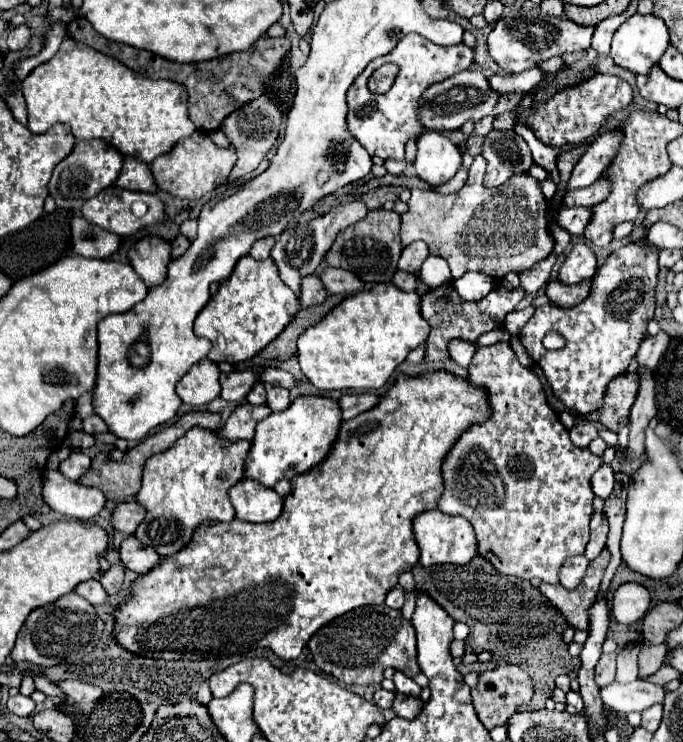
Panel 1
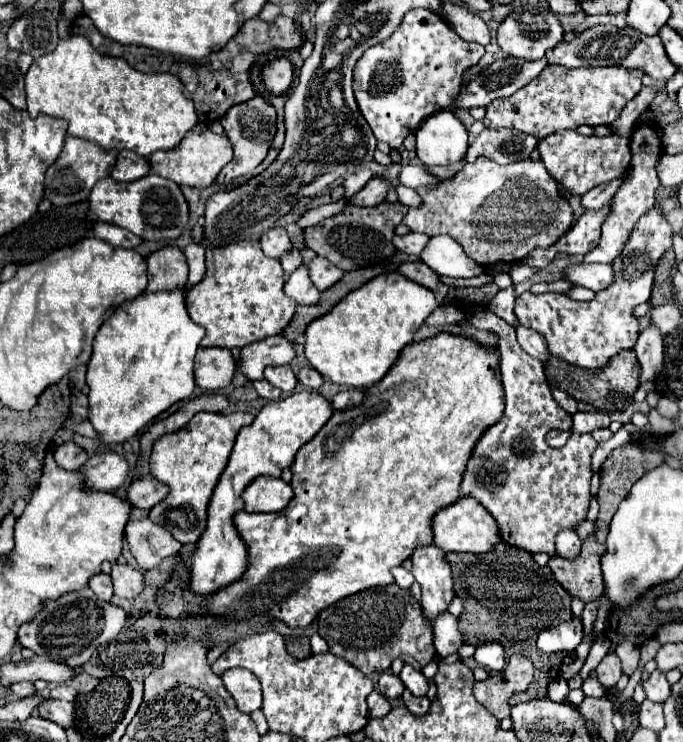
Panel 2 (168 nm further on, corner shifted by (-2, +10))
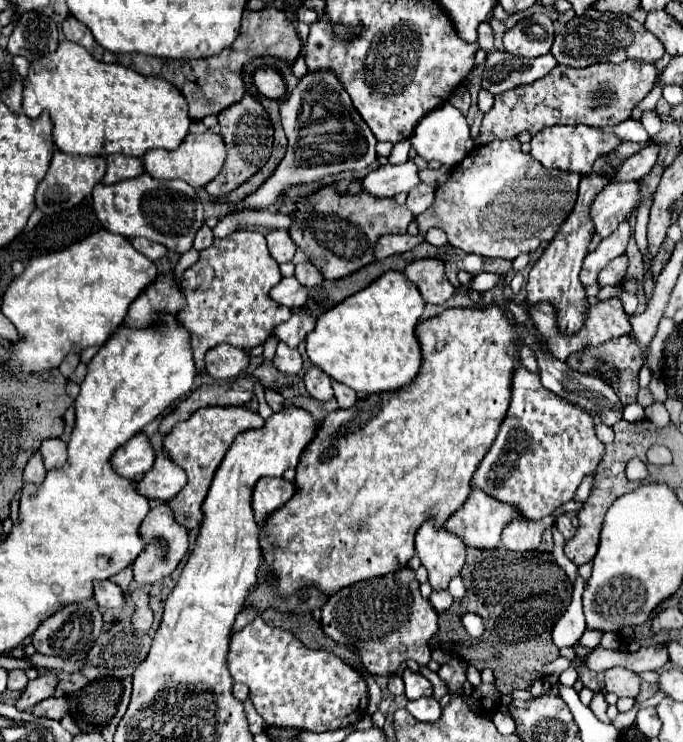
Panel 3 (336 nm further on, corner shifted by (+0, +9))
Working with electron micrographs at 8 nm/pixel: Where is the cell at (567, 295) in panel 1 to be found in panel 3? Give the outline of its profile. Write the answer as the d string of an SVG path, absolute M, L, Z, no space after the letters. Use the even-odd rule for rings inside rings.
M620 255L616 257L614 261L610 261L598 275L598 285L604 287L604 285L616 285L616 283L622 283L624 275L626 275L626 269L628 269L628 255Z

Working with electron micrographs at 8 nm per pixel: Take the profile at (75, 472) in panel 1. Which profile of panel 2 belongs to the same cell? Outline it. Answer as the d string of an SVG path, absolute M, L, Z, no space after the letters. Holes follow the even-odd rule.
M66 442L66 444L62 444L62 446L58 446L54 450L54 458L56 458L56 462L58 462L60 468L64 468L64 470L76 470L76 468L84 466L90 456L78 444Z

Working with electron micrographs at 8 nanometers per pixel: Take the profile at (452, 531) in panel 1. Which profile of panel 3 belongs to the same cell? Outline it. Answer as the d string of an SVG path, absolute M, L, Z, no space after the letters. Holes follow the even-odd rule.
M472 489L466 503L446 521L448 531L462 537L468 547L494 549L500 543L502 529L518 517L518 511L484 491Z

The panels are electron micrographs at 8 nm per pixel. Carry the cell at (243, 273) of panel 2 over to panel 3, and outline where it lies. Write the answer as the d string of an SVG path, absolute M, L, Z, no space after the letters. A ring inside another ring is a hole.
M234 231L222 239L214 239L214 245L200 251L200 259L186 269L182 291L186 297L186 307L178 311L178 321L184 323L184 327L192 333L192 351L194 351L194 363L196 373L204 371L204 355L208 349L228 343L240 349L252 349L262 345L272 333L274 327L290 319L290 309L282 307L280 303L270 299L270 289L282 279L278 271L278 263L274 263L272 255L268 253L266 239L258 231Z

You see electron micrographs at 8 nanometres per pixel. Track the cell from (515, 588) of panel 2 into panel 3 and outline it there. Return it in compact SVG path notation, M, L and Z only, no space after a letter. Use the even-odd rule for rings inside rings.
M472 547L468 549L462 577L466 583L466 597L456 599L450 609L440 613L440 631L430 639L430 647L450 657L454 657L456 647L456 657L478 671L490 667L504 705L508 707L512 701L510 693L514 689L528 689L532 681L542 677L542 667L560 655L550 633L570 605L570 579L550 553L504 551L500 555L500 549L482 551ZM466 611L474 611L484 619L486 633L480 639L472 639L464 631L460 617Z

